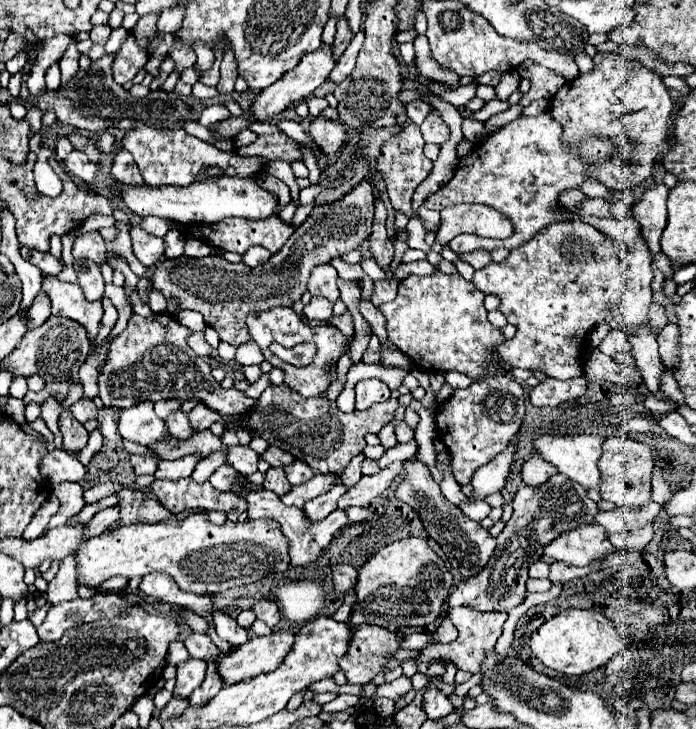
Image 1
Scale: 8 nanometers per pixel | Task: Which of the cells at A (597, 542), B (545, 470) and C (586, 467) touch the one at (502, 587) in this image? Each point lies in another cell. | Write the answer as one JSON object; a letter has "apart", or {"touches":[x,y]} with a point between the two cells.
{"A":{"touches":[564,533]},"B":{"touches":[541,484]},"C":{"touches":[573,480]}}

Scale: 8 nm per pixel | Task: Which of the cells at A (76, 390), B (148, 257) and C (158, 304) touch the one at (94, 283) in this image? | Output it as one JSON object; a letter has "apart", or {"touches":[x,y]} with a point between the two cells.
{"A":"apart","B":"apart","C":"apart"}

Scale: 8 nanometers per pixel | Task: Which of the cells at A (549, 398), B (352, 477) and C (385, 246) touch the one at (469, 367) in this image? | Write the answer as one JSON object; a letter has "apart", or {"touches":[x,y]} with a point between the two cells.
{"A":"apart","B":"apart","C":"apart"}

